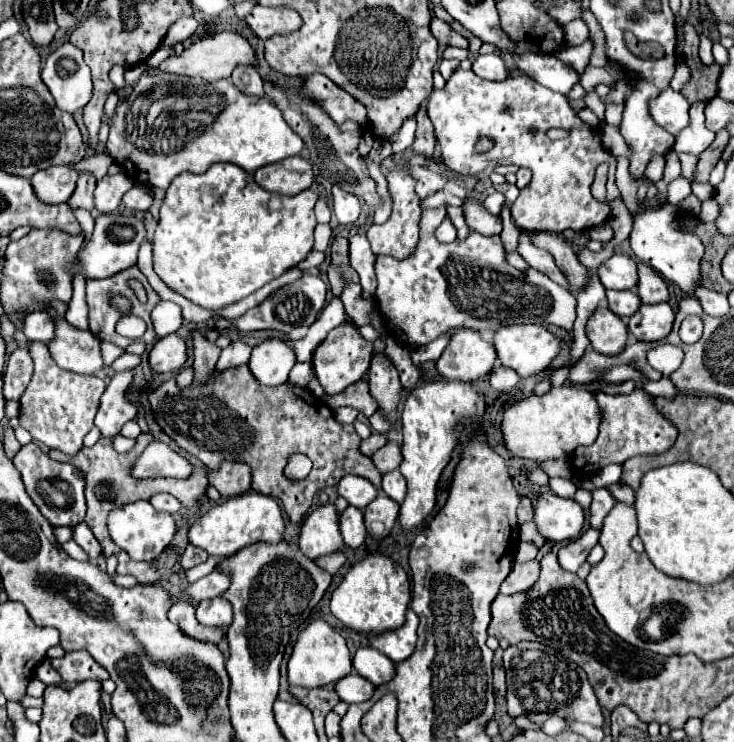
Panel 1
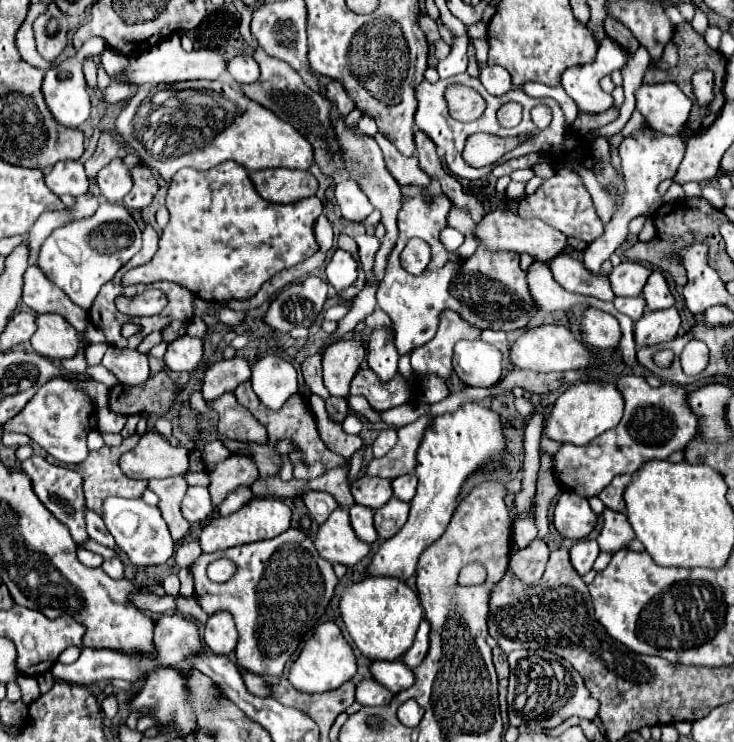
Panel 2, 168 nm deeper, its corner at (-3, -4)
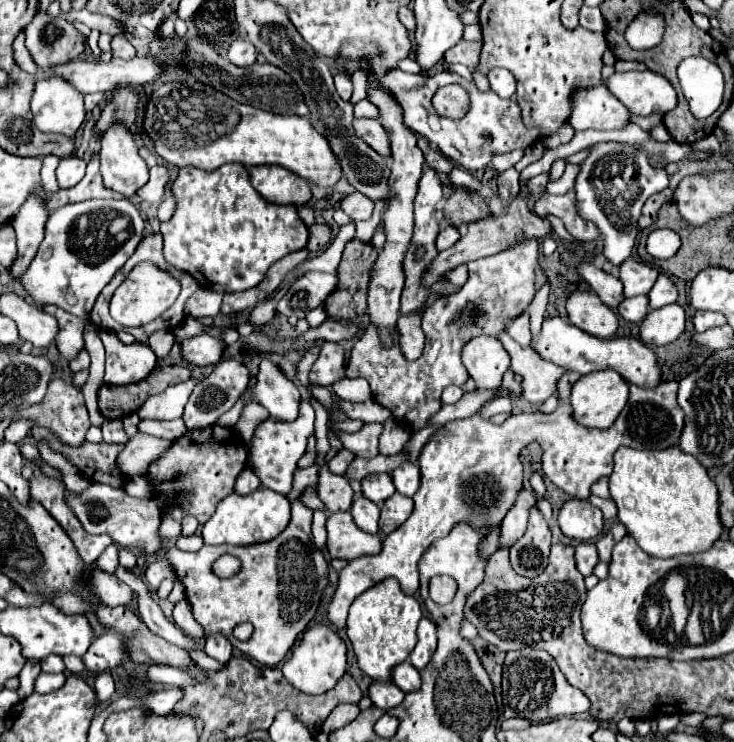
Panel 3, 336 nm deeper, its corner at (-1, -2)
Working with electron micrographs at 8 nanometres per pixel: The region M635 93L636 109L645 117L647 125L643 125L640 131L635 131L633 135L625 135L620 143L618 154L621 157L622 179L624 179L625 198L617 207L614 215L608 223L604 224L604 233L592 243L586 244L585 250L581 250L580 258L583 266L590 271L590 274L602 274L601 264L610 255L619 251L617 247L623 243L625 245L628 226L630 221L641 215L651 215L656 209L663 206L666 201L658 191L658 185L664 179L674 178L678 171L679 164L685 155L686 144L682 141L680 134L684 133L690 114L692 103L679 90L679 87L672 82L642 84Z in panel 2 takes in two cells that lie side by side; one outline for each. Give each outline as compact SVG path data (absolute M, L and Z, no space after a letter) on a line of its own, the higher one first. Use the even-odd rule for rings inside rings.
M675 83L642 84L634 93L636 109L652 130L672 136L684 133L692 103Z
M643 125L640 131L635 131L633 135L625 135L623 142L620 143L618 154L621 157L622 179L624 179L625 198L617 207L614 215L608 223L604 224L604 233L592 243L586 244L585 250L581 250L580 258L583 266L590 271L590 274L602 274L601 264L610 255L619 251L617 247L623 243L625 245L627 235L629 235L628 226L630 221L641 215L651 215L656 209L663 206L666 201L664 196L661 197L658 191L658 185L664 179L674 178L675 172L678 171L679 164L685 155L686 144L682 141L681 136L672 136L659 134L658 131L652 130L652 127Z

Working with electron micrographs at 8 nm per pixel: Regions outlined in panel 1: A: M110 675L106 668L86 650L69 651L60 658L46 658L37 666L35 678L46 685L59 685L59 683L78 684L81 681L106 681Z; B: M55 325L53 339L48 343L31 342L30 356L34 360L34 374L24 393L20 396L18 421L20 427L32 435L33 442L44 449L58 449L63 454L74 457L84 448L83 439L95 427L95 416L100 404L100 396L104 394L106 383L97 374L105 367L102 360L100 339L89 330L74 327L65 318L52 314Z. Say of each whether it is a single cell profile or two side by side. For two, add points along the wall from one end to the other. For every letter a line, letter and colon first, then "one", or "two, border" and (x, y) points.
A: two, border (49, 659), (48, 664), (62, 681)
B: two, border (47, 344), (48, 353), (58, 366), (81, 374), (96, 374)

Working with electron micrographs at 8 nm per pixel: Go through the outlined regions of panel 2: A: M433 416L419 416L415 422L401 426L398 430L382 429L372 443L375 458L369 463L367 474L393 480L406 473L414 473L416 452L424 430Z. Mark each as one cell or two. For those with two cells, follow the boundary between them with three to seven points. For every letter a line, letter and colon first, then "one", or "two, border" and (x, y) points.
A: two, border (398, 430), (397, 441), (394, 445), (385, 454), (375, 458)

